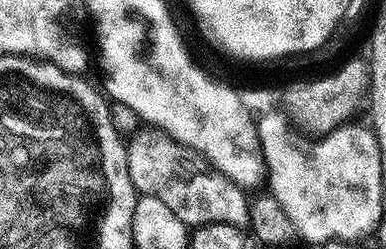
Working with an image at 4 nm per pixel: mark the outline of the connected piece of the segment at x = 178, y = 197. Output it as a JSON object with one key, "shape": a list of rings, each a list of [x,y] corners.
{"shape":[[[141,129],[136,135],[130,136],[125,147],[125,162],[129,165],[129,177],[139,195],[157,197],[157,201],[163,202],[188,228],[194,229],[206,223],[224,223],[234,227],[247,227],[248,206],[247,197],[243,197],[240,184],[232,179],[226,179],[219,171],[216,171],[198,151],[183,147],[173,137],[169,137],[164,131],[158,129]]]}

